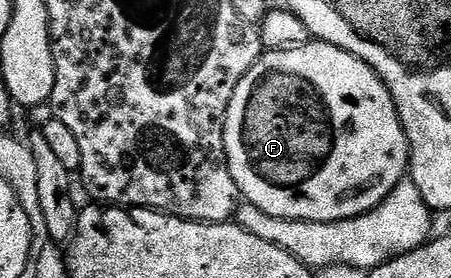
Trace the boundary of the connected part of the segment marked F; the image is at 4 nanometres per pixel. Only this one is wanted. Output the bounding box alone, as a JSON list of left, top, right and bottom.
[226,39,410,221]

